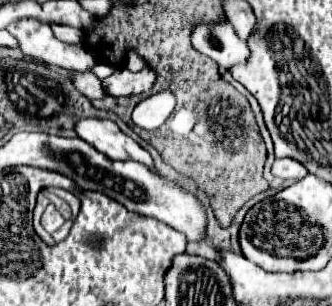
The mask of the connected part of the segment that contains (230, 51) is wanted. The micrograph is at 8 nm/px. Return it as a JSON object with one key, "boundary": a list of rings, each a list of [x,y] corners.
{"boundary":[[[227,18],[219,22],[199,22],[193,26],[191,44],[201,54],[215,60],[223,70],[247,60],[247,44],[235,34]]]}

